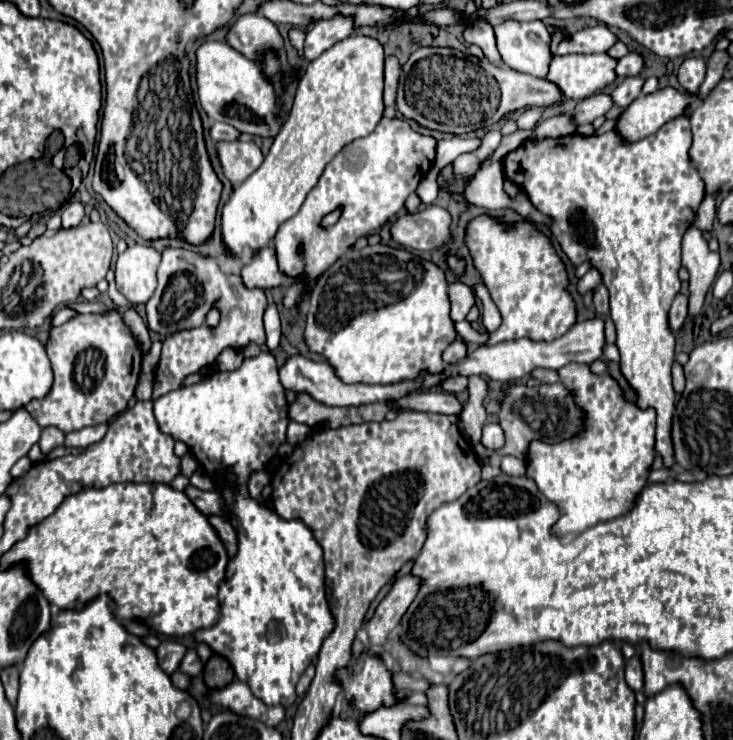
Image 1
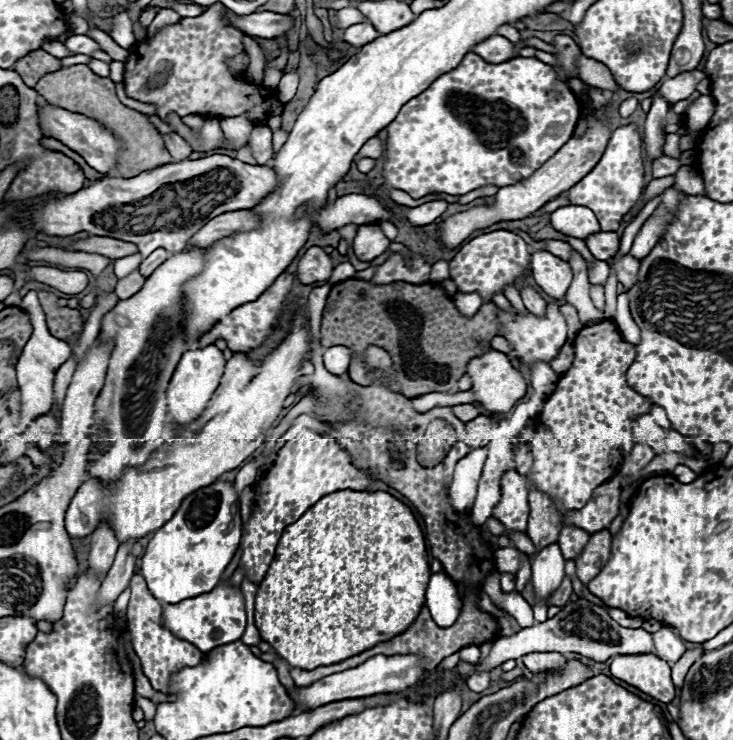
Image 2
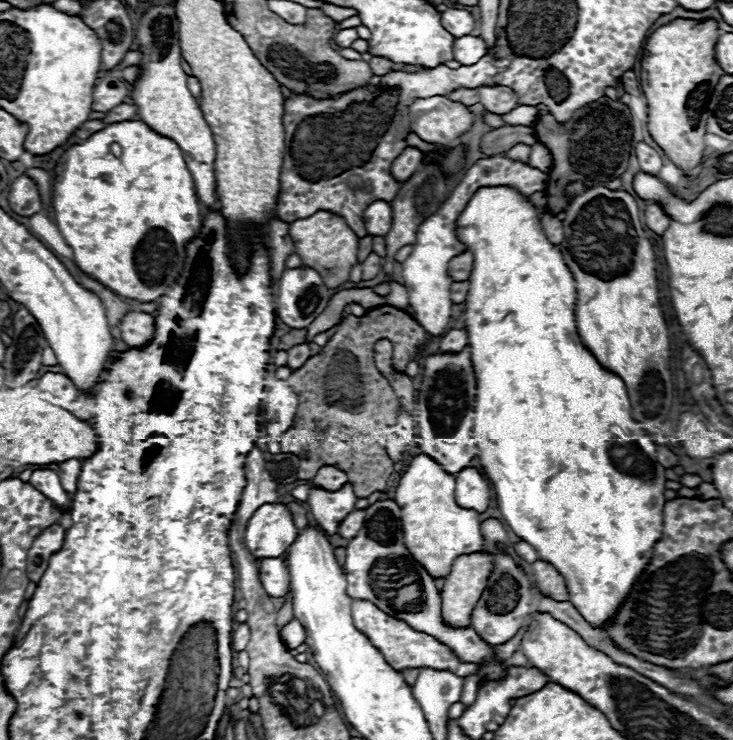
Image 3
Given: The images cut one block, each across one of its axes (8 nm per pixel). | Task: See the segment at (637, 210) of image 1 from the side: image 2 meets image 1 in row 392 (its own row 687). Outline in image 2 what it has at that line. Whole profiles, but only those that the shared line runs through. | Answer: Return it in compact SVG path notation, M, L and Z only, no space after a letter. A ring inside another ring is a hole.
M618 654L612 658L610 672L658 702L668 704L676 696L670 666L656 654Z

